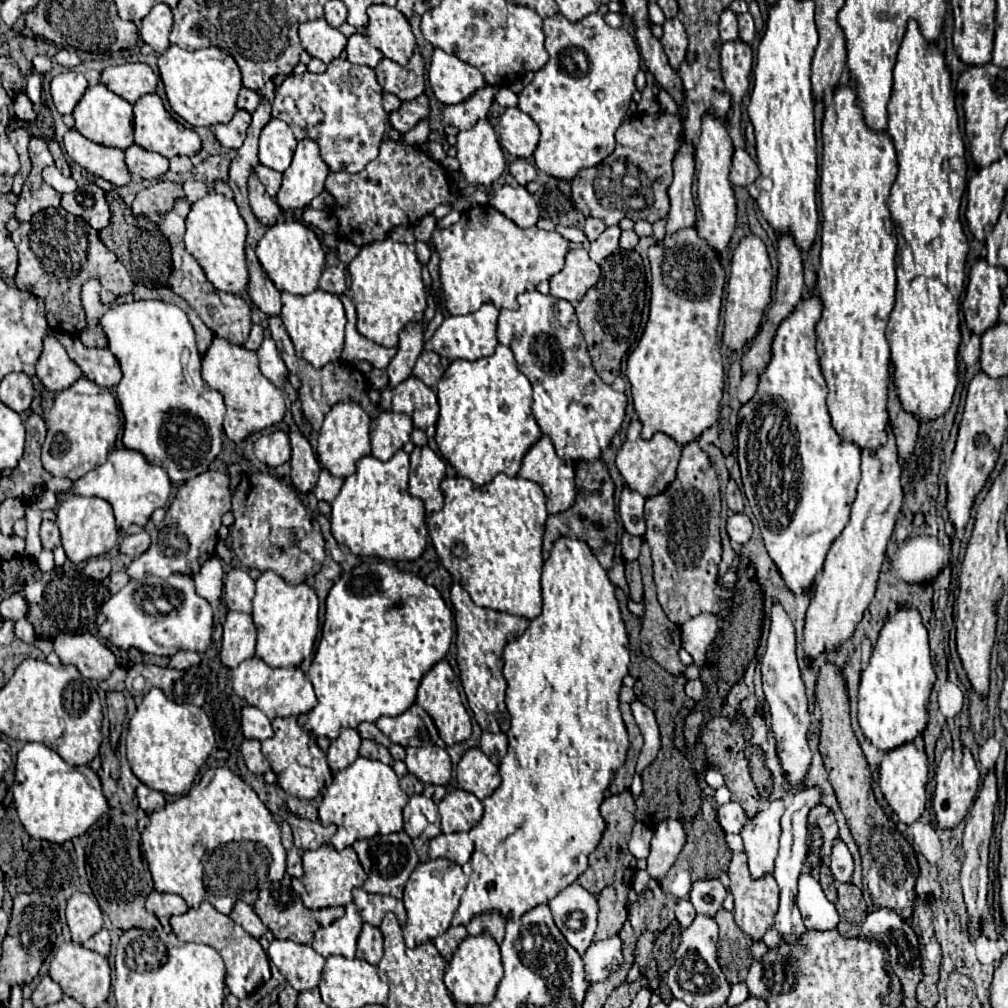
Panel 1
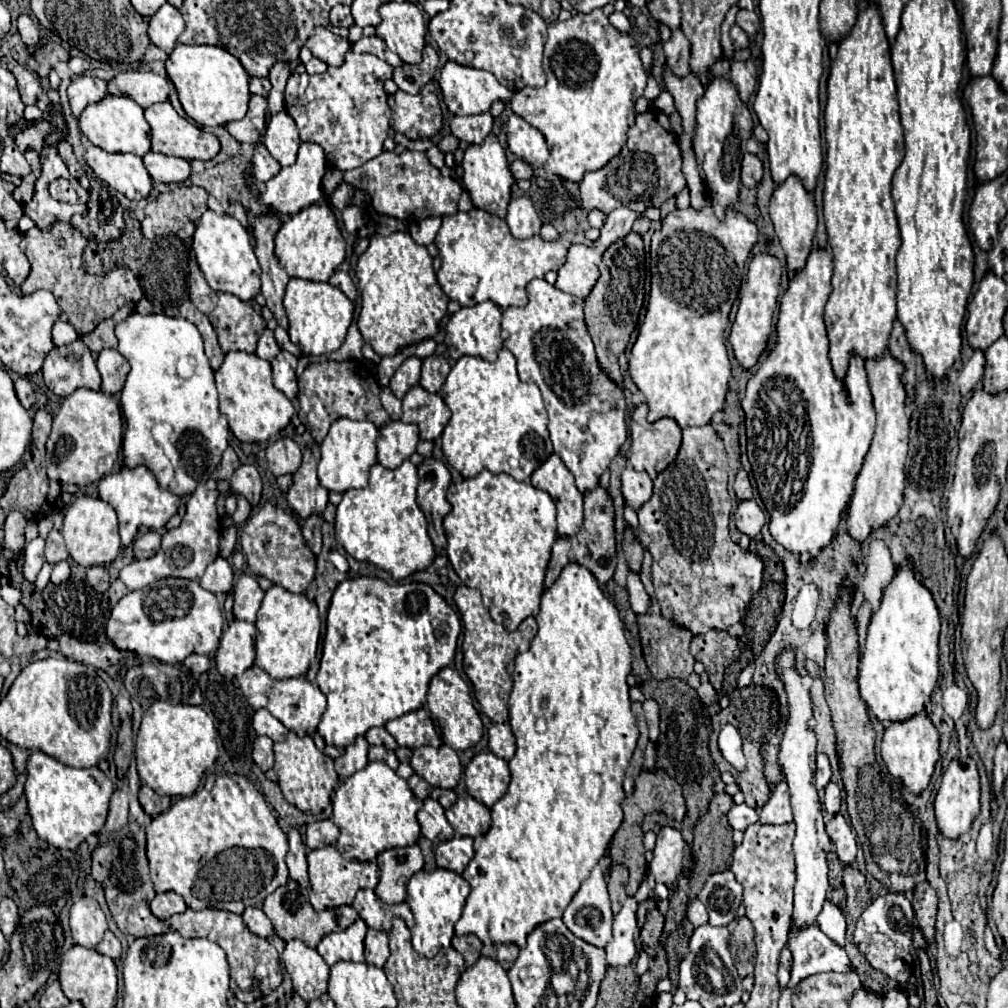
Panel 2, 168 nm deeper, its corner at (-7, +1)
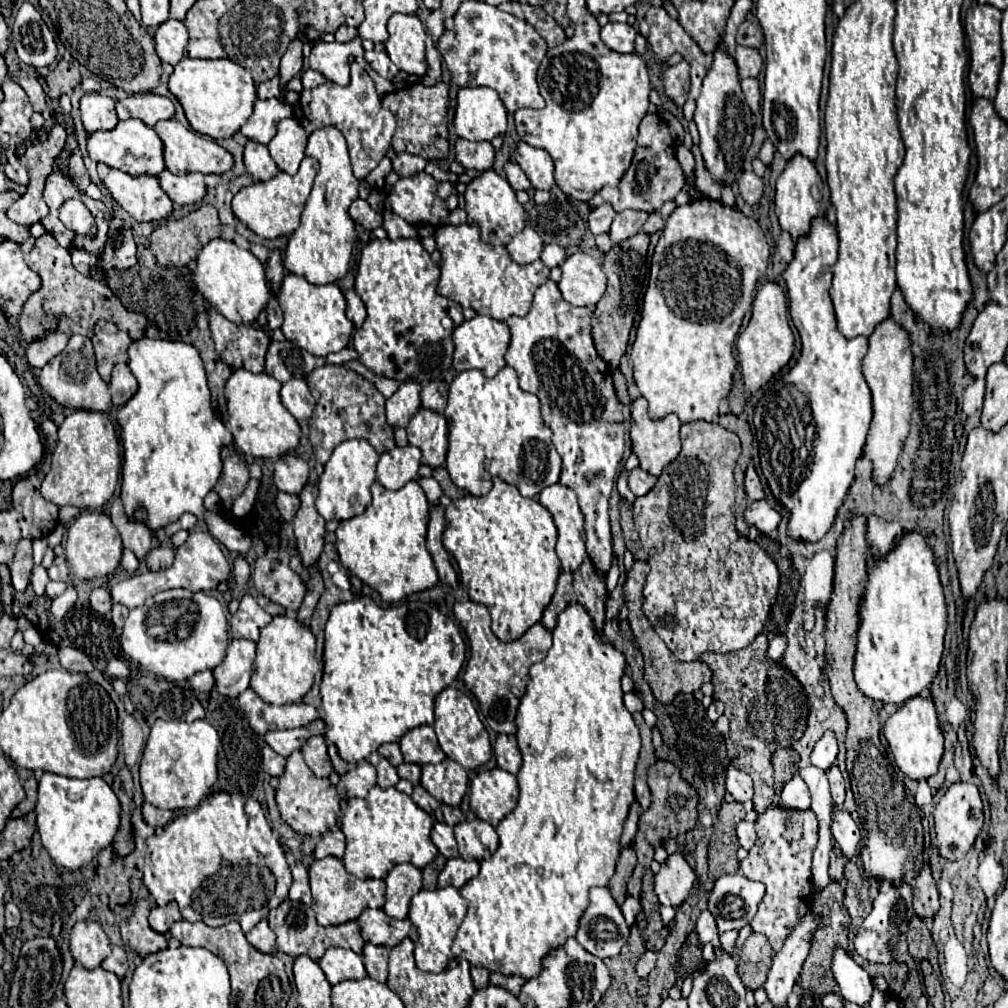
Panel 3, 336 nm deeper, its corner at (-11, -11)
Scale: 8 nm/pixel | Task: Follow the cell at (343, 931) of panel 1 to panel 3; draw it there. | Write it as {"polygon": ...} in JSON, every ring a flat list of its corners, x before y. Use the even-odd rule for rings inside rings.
{"polygon":[[330,947,324,957,318,961,322,971,326,973,326,979,330,985,336,985,346,979,364,979,366,969,360,953,354,953,352,949,340,949]]}

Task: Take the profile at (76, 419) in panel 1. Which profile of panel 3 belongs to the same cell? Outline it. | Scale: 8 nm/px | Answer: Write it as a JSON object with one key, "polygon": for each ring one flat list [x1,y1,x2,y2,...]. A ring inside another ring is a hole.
{"polygon":[[74,411,58,429,58,445,52,453,52,477,42,481,40,493,56,505,100,509,114,493,120,473,120,443,108,413]]}

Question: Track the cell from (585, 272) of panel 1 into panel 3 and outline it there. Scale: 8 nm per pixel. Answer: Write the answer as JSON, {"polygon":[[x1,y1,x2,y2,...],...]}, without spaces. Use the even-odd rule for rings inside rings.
{"polygon":[[574,253,566,259,562,269,562,279,558,289,562,297,572,305,594,307,606,291,606,275,602,273,602,261,586,255]]}

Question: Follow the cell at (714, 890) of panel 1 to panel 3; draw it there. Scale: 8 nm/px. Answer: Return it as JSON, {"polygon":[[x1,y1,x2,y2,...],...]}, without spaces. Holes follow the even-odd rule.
{"polygon":[[722,875,708,895,708,911,714,913,718,933,742,929,756,915,764,885,744,875]]}

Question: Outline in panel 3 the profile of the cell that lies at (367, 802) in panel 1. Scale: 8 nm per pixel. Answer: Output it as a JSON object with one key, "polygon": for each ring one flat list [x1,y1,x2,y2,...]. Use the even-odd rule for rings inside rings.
{"polygon":[[374,785,368,793,368,799,354,797,344,809,342,831,346,835,346,871,360,879,384,879,390,867,398,863,412,861,422,869,438,855,438,849,430,841,432,825,432,817,422,811,406,793,398,791,396,787,382,789]]}

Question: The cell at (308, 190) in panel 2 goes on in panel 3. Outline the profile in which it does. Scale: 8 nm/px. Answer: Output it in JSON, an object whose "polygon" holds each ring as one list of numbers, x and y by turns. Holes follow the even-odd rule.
{"polygon":[[306,157,300,163,298,173,286,175,286,173,278,173,274,179,264,181,264,183,254,183,250,187,240,189,240,193,232,199,232,211,234,215,246,223,256,235,264,237,264,239,274,239,278,235,290,235,294,233,294,229,298,229,300,225,300,215,304,211,304,203,312,191,312,183,314,177,318,173,318,161,314,157]]}

